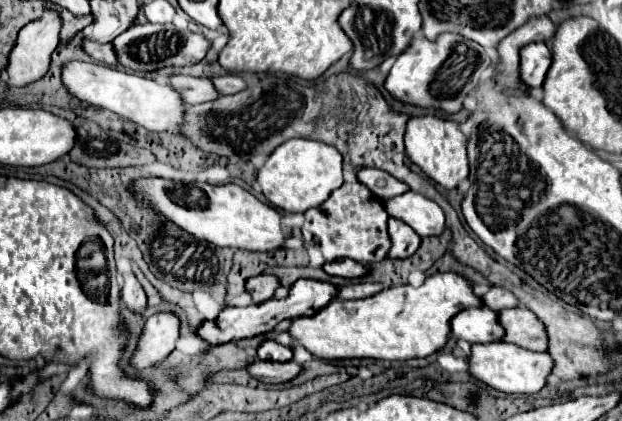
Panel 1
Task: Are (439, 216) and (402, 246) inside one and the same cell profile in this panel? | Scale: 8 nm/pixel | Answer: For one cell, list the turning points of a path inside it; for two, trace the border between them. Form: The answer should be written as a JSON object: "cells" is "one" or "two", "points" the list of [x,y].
{"cells":"two","points":[[390,216],[403,220],[405,223],[407,223],[407,225],[410,225],[415,230],[415,233],[418,233],[422,238]]}

